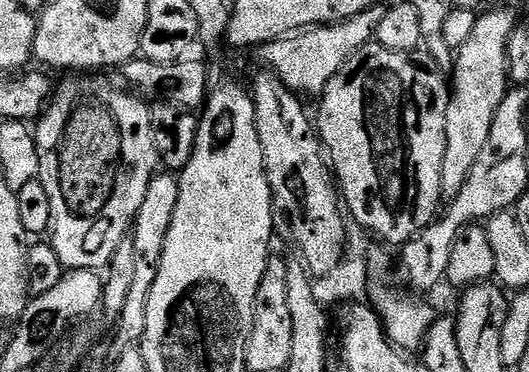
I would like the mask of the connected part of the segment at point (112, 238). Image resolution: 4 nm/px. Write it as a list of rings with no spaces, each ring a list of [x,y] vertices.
[[[81,73],[69,78],[73,79],[56,88],[51,102],[35,123],[39,178],[51,200],[48,234],[53,235],[51,244],[59,261],[68,270],[100,272],[108,268],[113,254],[130,234],[139,205],[143,205],[143,197],[147,197],[147,185],[151,185],[154,175],[158,174],[153,117],[150,108],[136,94],[112,87],[101,79],[105,77]]]

